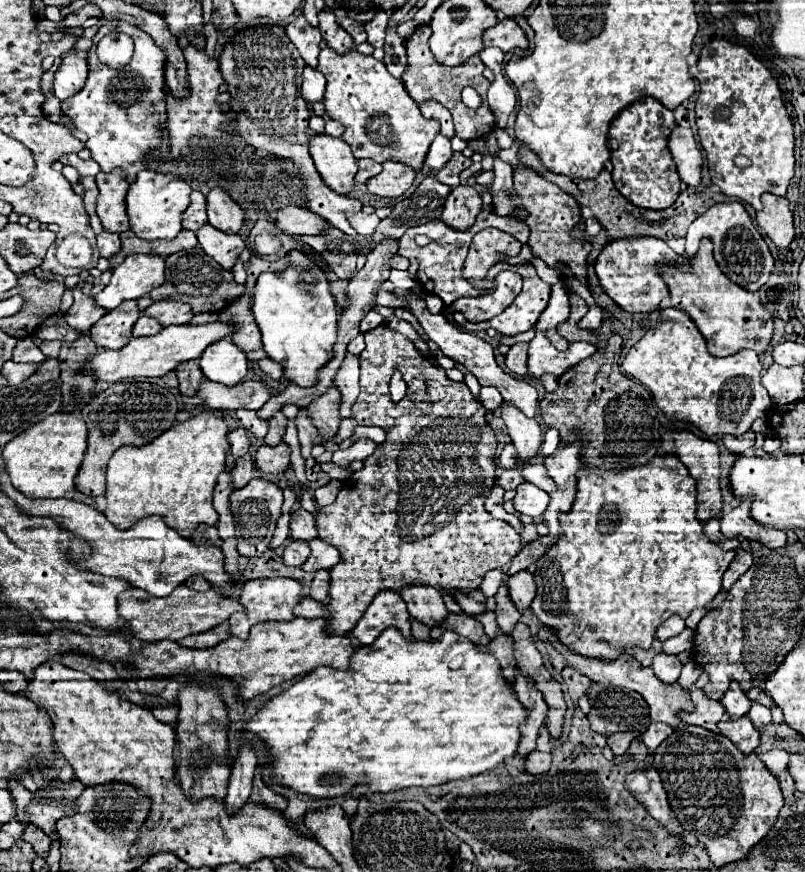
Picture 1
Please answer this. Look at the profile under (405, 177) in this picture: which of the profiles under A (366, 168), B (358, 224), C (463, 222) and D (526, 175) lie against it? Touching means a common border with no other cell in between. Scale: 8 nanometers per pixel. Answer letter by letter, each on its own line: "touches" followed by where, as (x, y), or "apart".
A: touches (375, 174)
B: apart
C: apart
D: apart

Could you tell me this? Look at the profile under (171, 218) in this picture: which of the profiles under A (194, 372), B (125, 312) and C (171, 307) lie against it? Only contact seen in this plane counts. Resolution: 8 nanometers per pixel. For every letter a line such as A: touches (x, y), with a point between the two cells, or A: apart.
A: apart
B: apart
C: apart

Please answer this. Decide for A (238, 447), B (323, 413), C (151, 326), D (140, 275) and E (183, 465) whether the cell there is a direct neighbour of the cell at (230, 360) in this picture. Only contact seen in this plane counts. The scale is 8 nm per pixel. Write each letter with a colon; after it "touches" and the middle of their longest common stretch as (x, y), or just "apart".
A: apart
B: apart
C: apart
D: apart
E: apart

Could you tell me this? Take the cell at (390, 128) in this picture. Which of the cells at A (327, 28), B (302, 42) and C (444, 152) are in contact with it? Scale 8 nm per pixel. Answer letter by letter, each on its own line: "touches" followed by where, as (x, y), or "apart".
A: touches (340, 53)
B: touches (317, 58)
C: touches (428, 149)

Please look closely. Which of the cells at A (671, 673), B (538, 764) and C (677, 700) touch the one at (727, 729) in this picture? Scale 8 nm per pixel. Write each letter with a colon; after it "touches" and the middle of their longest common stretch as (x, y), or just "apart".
A: apart
B: apart
C: apart

